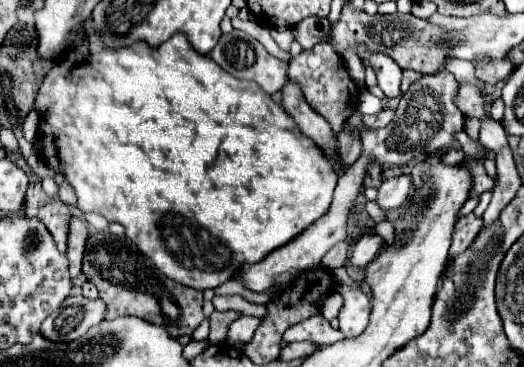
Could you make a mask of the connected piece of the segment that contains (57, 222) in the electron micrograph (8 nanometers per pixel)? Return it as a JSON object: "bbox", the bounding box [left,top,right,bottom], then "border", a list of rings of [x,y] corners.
{"bbox":[21,183,71,253],"border":[[[33,183],[29,185],[25,209],[21,209],[21,215],[39,217],[39,221],[45,223],[53,241],[57,243],[57,249],[65,253],[65,235],[67,235],[67,225],[71,217],[71,211],[65,203],[61,203],[59,199],[51,199],[41,189],[41,183]]]}

